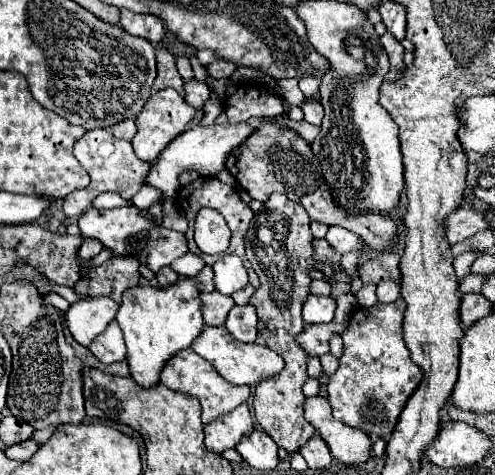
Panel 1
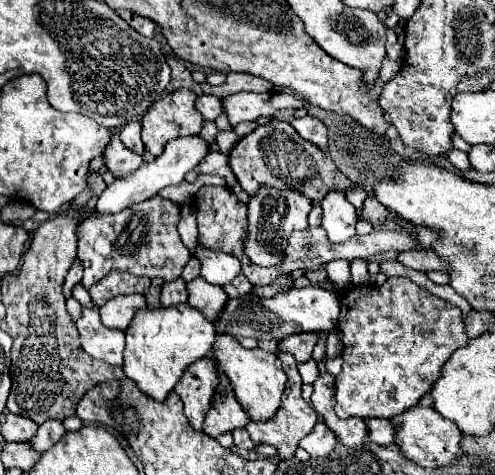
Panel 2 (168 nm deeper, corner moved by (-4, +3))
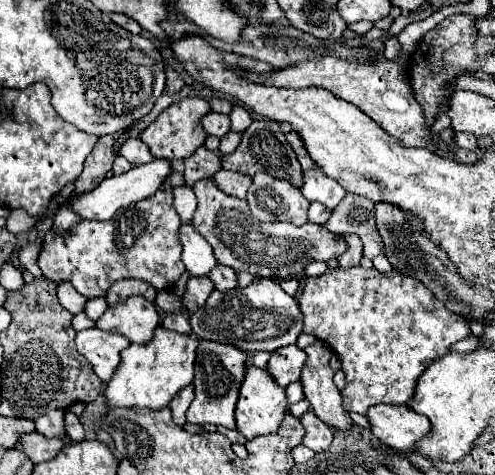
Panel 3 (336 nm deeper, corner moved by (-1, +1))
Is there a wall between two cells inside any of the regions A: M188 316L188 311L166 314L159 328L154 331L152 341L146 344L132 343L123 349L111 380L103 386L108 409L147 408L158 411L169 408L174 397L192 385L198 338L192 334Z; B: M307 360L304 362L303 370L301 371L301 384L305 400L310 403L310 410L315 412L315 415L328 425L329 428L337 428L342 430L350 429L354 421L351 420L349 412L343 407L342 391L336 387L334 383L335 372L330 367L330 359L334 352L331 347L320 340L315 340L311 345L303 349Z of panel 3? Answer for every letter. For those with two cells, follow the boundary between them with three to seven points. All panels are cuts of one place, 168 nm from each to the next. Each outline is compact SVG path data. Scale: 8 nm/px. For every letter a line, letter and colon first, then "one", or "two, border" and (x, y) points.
A: two, border (160, 326), (162, 325), (169, 330), (175, 330), (183, 334), (191, 334)
B: one

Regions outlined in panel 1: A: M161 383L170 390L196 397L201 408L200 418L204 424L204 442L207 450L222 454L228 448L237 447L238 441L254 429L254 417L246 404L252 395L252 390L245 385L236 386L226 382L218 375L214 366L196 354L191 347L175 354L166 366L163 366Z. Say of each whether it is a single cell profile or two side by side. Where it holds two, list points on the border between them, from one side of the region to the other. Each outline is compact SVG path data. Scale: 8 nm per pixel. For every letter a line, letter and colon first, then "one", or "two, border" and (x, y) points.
A: two, border (245, 403), (240, 403), (232, 411), (216, 417), (204, 425)

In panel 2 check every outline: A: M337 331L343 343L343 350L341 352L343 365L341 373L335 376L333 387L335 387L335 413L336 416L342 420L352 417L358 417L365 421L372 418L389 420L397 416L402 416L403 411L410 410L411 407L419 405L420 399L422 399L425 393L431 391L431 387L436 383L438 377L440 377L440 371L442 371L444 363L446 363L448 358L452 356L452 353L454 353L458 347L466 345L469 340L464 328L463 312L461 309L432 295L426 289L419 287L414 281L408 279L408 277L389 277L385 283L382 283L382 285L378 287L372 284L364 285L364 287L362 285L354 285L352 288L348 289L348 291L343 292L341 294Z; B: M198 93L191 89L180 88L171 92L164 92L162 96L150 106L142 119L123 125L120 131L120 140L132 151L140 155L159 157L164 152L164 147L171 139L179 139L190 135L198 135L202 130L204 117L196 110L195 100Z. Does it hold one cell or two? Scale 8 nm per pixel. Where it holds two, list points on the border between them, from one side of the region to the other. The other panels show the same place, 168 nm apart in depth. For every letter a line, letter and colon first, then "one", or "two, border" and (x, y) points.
A: one
B: two, border (140, 121), (140, 137), (146, 154)

